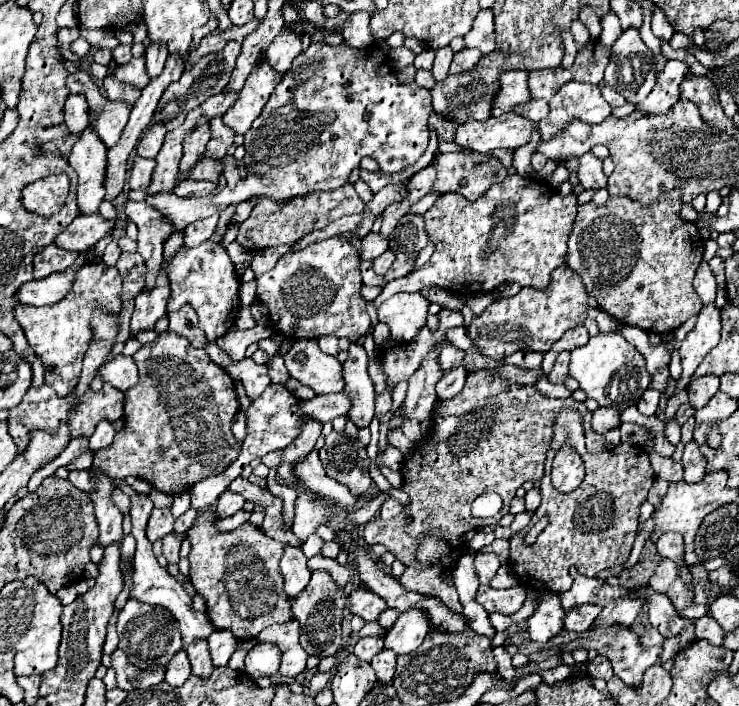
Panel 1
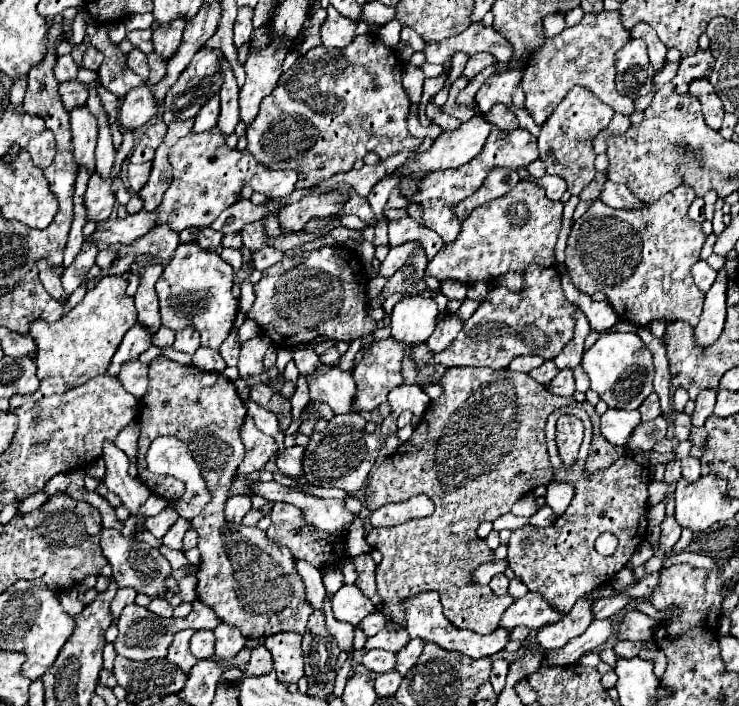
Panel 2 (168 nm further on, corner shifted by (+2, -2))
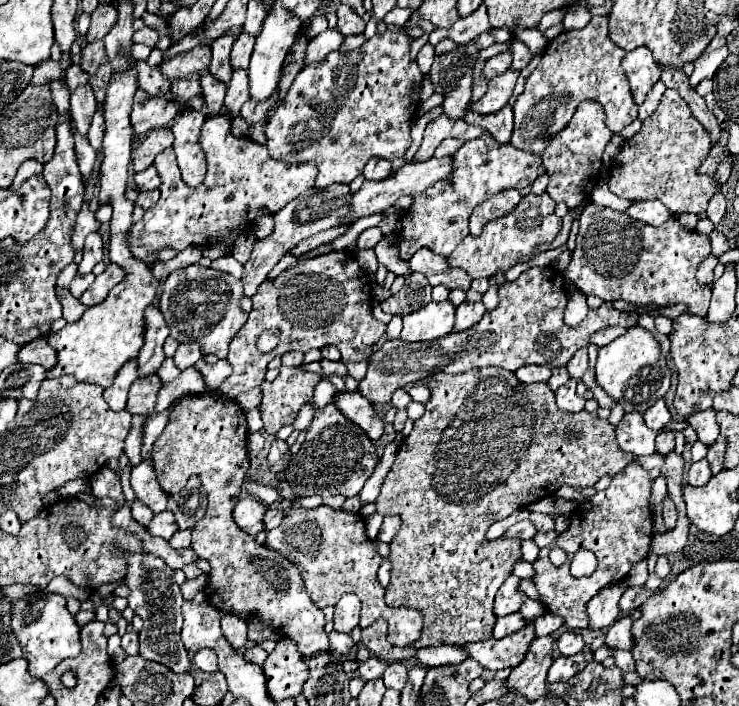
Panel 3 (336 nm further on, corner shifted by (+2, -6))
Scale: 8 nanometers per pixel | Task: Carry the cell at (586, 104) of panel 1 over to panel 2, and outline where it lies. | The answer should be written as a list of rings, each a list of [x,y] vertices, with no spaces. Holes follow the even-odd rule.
[[[574,86],[566,94],[566,98],[558,104],[558,108],[548,116],[546,124],[542,124],[542,130],[540,130],[540,136],[538,136],[540,160],[546,164],[546,172],[548,174],[562,176],[568,182],[570,194],[580,194],[580,190],[594,180],[594,174],[596,174],[596,168],[594,168],[594,152],[592,152],[592,142],[588,142],[588,140],[594,138],[600,130],[604,130],[610,124],[612,116],[614,116],[614,110],[610,106],[606,106],[604,102],[600,102],[590,90],[586,90],[582,86]]]

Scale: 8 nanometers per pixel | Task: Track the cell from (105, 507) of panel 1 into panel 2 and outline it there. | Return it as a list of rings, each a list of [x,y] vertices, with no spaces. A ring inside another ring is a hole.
[[[102,528],[102,552],[104,552],[108,564],[112,566],[112,576],[118,582],[118,586],[120,588],[122,586],[130,586],[136,592],[144,592],[144,594],[160,596],[162,598],[164,590],[166,590],[164,578],[170,576],[172,566],[170,566],[170,562],[164,556],[160,556],[160,552],[156,548],[154,548],[154,552],[151,552],[151,548],[142,541],[128,542],[114,528]]]

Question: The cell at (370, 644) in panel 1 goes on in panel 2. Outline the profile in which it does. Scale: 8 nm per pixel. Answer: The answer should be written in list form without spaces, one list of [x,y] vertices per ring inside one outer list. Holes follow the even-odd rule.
[[[366,650],[360,660],[362,666],[370,668],[372,672],[386,672],[394,668],[394,652],[388,650]]]

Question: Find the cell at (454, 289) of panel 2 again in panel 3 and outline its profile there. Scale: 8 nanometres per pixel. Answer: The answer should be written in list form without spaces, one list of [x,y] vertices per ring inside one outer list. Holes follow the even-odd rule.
[[[420,248],[408,262],[408,266],[414,272],[422,272],[428,282],[432,286],[446,286],[450,290],[460,288],[460,290],[470,290],[470,282],[472,278],[466,276],[466,272],[462,272],[462,268],[450,268],[450,264],[446,264],[448,258],[438,256],[434,252],[430,252],[428,248]]]

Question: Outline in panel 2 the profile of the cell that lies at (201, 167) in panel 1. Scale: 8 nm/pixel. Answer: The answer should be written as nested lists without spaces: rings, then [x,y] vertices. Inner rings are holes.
[[[218,128],[180,138],[172,146],[168,158],[174,174],[172,174],[172,184],[166,190],[158,210],[154,212],[140,210],[138,214],[130,214],[124,220],[120,218],[104,220],[102,224],[98,224],[98,228],[90,236],[86,236],[86,240],[90,240],[92,244],[104,242],[106,246],[132,244],[134,240],[144,236],[152,226],[164,224],[164,222],[168,222],[170,228],[176,232],[188,226],[206,228],[220,216],[220,212],[224,212],[228,206],[232,206],[240,198],[240,188],[244,184],[250,184],[254,192],[262,192],[268,198],[280,198],[280,196],[288,196],[294,190],[294,184],[298,178],[294,170],[268,170],[266,166],[258,164],[248,150],[244,152],[230,150]]]

